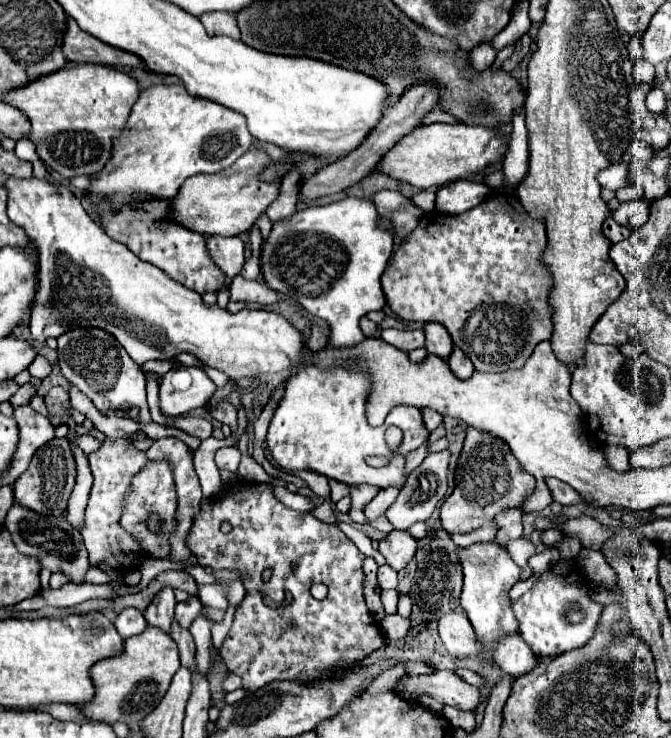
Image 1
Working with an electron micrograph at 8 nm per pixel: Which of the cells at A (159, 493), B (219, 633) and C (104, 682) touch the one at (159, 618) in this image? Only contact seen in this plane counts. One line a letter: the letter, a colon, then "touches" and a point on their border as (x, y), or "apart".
A: apart
B: apart
C: touches (159, 629)

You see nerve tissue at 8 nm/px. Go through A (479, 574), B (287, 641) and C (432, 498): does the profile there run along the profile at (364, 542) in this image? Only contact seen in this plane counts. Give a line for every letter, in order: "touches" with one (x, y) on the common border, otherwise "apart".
A: apart
B: touches (350, 539)
C: apart

